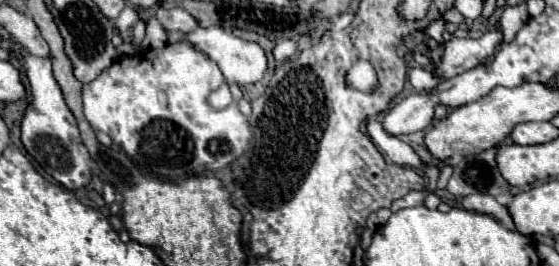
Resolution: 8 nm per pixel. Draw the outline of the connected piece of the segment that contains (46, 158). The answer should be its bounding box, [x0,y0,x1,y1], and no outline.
[20,51,92,191]

